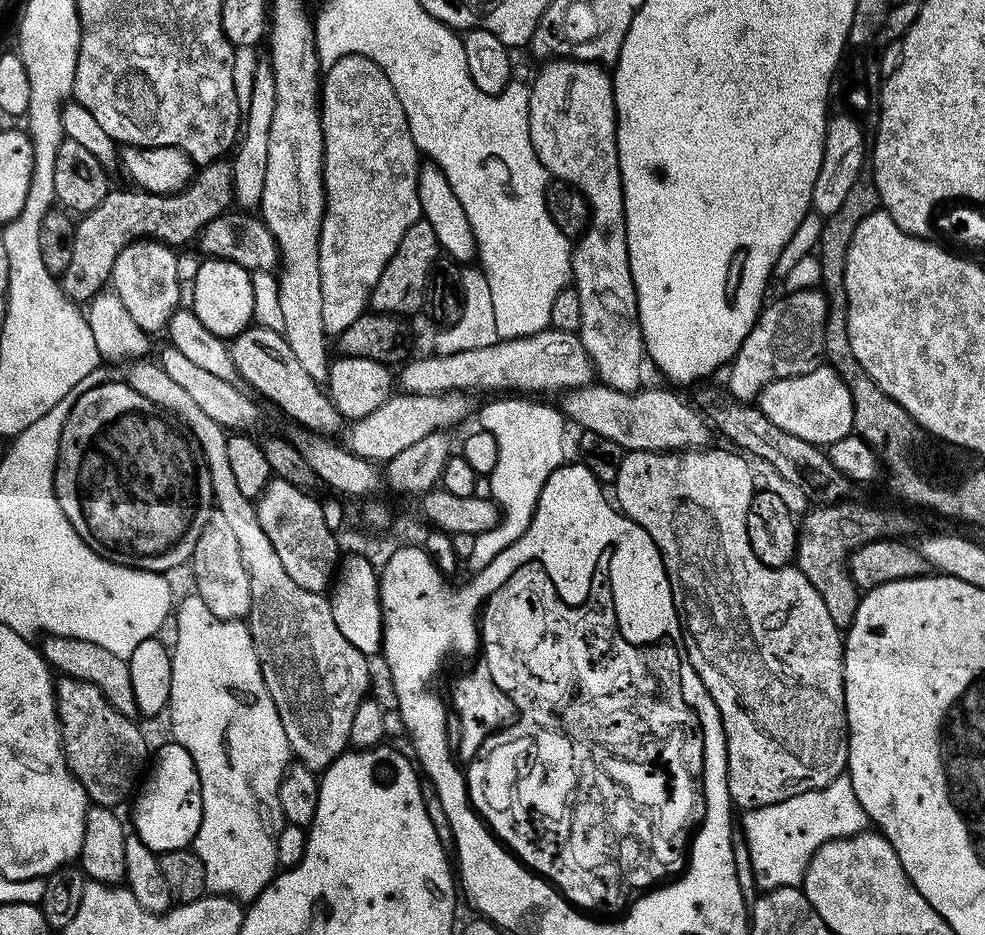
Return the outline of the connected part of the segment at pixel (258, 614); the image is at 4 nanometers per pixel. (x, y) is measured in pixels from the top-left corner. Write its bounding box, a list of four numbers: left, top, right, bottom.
[210,441,369,762]

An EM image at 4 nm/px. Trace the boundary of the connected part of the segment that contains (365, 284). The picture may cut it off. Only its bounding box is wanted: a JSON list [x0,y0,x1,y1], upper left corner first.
[319,55,423,336]

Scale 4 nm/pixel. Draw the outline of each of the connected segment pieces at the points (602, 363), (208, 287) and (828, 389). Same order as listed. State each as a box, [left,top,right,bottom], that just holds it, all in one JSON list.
[[530,58,644,393],[192,258,254,338],[756,364,853,447]]

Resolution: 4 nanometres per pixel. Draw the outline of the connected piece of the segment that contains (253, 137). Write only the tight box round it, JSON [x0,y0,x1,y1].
[231,63,276,210]

